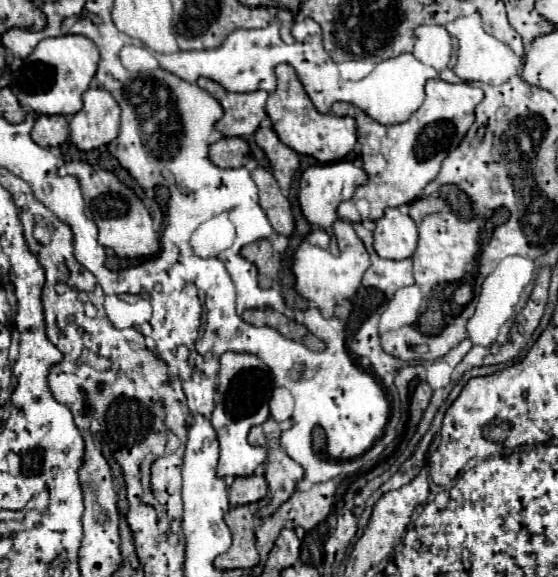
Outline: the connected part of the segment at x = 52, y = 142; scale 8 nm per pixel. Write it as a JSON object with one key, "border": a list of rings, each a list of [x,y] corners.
{"border":[[[42,115],[34,123],[32,141],[40,147],[58,147],[68,137],[68,121],[62,115]]]}

